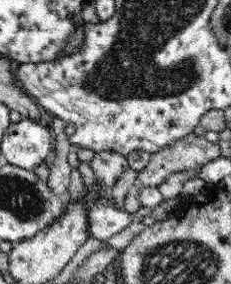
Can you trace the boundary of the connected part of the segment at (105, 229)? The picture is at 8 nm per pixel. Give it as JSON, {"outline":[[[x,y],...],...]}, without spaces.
{"outline":[[[72,169],[72,181],[70,181],[70,193],[68,199],[72,203],[80,203],[86,209],[88,215],[88,233],[94,239],[110,239],[112,235],[120,233],[122,229],[126,229],[132,221],[134,213],[126,213],[126,211],[118,211],[112,205],[106,203],[98,203],[98,201],[86,201],[86,185],[78,173],[78,169]]]}

